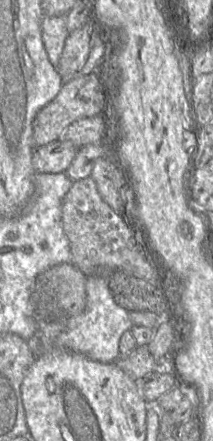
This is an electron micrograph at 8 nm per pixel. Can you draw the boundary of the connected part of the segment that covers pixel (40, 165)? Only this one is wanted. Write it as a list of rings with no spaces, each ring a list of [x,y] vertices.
[[[61,138],[45,146],[35,148],[32,156],[33,169],[35,173],[65,172],[78,149],[70,141]]]

